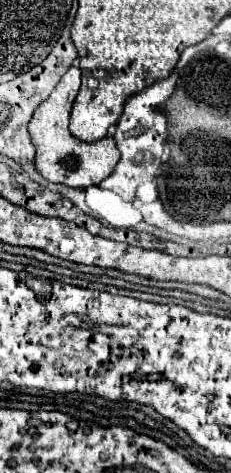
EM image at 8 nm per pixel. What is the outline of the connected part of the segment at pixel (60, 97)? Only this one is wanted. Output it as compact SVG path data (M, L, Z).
M72 65L60 79L56 89L38 105L28 129L32 135L32 143L36 145L36 169L40 171L40 175L52 183L64 183L68 187L86 189L90 185L100 185L114 171L116 161L120 161L120 153L112 137L104 137L96 143L84 143L70 133L68 119L78 91L80 69Z

